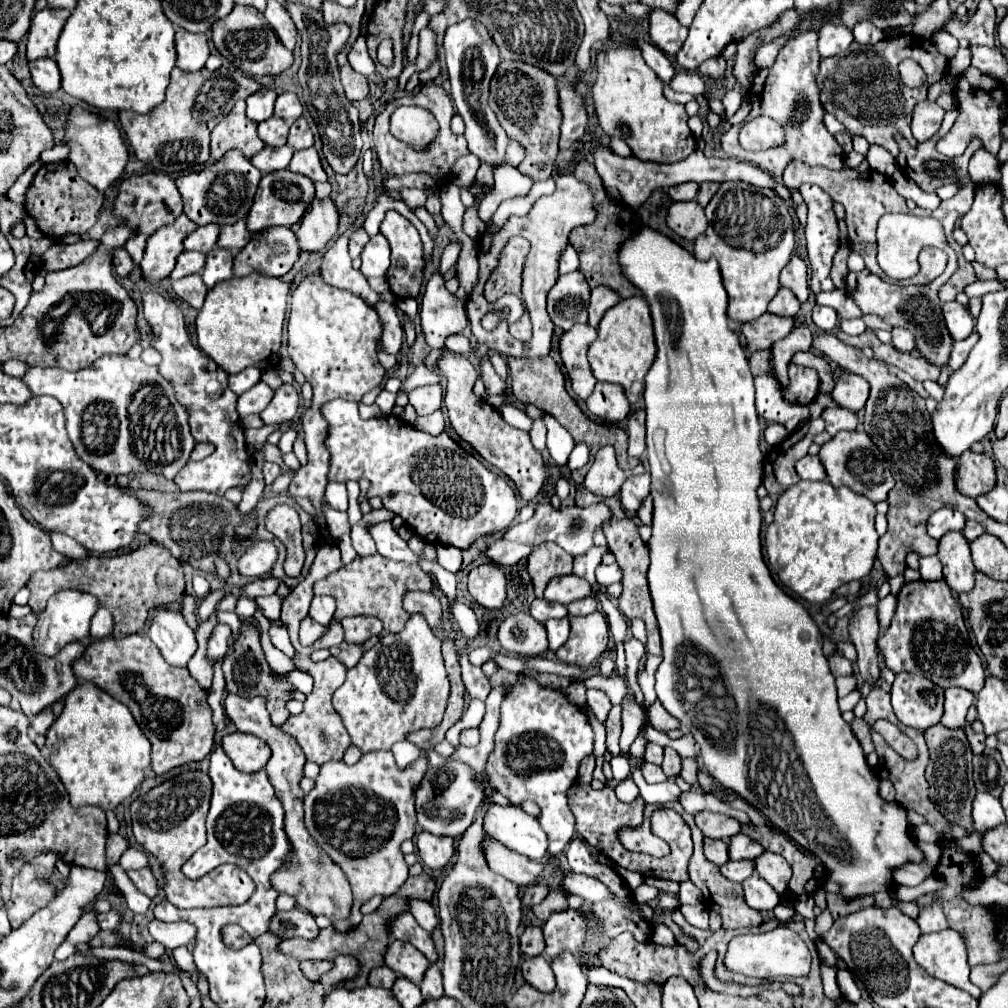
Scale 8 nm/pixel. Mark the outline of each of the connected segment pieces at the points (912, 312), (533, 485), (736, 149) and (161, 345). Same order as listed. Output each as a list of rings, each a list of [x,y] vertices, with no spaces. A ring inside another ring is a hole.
[[[865,268],[861,272],[851,272],[845,284],[847,284],[849,296],[855,300],[855,304],[859,306],[863,314],[877,314],[891,326],[909,328],[911,332],[915,332],[917,348],[923,352],[927,360],[931,360],[937,366],[947,364],[949,352],[953,348],[953,340],[945,328],[945,320],[941,314],[941,300],[937,296],[939,292],[937,280],[925,286],[893,286],[889,282],[883,282],[879,276],[875,276],[873,272]],[[929,308],[933,308],[935,312],[929,312]]]
[[[443,354],[436,362],[436,367],[441,376],[445,376],[445,396],[443,402],[447,406],[447,416],[451,428],[457,432],[461,440],[465,440],[475,452],[479,452],[489,464],[499,468],[503,474],[507,474],[513,484],[517,486],[523,500],[533,500],[547,478],[547,464],[539,452],[535,452],[529,434],[525,430],[509,426],[501,412],[495,406],[485,406],[483,400],[479,400],[473,394],[473,384],[479,378],[479,368],[473,366],[465,356],[461,354]]]
[[[805,34],[799,36],[795,40],[791,40],[777,56],[775,64],[769,68],[769,74],[761,86],[761,90],[753,90],[753,98],[751,100],[751,114],[747,116],[745,122],[749,122],[751,118],[755,118],[757,114],[765,114],[773,120],[777,120],[779,124],[785,124],[785,136],[787,142],[781,148],[775,150],[767,150],[767,152],[747,152],[741,148],[737,136],[741,126],[731,126],[723,136],[721,136],[721,148],[725,150],[727,156],[737,158],[737,160],[745,160],[761,170],[765,170],[767,174],[771,174],[777,182],[783,176],[783,170],[787,166],[787,162],[791,158],[797,158],[805,164],[815,164],[815,166],[827,166],[833,170],[841,170],[845,168],[845,154],[843,148],[837,144],[837,140],[833,138],[833,134],[827,132],[825,124],[823,124],[823,106],[819,102],[819,90],[815,84],[815,76],[819,70],[819,50],[817,50],[817,34]]]
[[[147,290],[143,294],[143,312],[153,334],[151,346],[163,358],[157,366],[159,374],[169,380],[179,404],[189,412],[193,438],[197,442],[211,442],[215,446],[215,452],[211,456],[201,462],[189,460],[181,472],[177,472],[177,486],[183,492],[203,490],[217,496],[223,496],[229,488],[235,486],[245,488],[251,482],[251,452],[247,452],[247,442],[243,438],[243,430],[235,410],[237,396],[227,388],[227,372],[223,368],[217,368],[217,364],[209,356],[205,356],[197,346],[191,344],[183,314],[177,304],[167,302],[155,290]]]

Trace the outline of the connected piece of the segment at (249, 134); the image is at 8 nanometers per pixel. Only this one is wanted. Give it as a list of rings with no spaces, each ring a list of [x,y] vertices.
[[[239,100],[235,108],[215,126],[211,136],[211,158],[219,160],[227,150],[237,148],[247,158],[263,150],[263,140],[257,136],[257,122],[245,114],[245,102]]]

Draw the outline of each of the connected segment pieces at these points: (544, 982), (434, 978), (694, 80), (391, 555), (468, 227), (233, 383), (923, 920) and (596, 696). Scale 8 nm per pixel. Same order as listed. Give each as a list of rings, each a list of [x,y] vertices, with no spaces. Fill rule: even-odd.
[[[545,956],[527,958],[523,962],[523,978],[539,992],[553,992],[555,990],[555,976]]]
[[[431,964],[429,970],[425,972],[423,982],[419,984],[419,988],[423,992],[423,1000],[437,1000],[437,998],[441,998],[443,996],[443,984],[441,982],[443,982],[441,980],[441,970],[435,964]]]
[[[679,72],[673,82],[671,88],[677,92],[689,92],[689,94],[703,94],[705,92],[705,80],[699,72]]]
[[[381,522],[377,526],[373,526],[371,536],[377,544],[377,552],[389,560],[399,560],[399,562],[407,562],[407,564],[419,564],[419,556],[415,552],[409,550],[407,542],[397,534],[397,530],[393,530],[391,522]]]
[[[477,207],[466,209],[463,216],[463,230],[472,239],[479,239],[485,231],[486,225],[483,225],[479,216]]]
[[[245,368],[245,372],[239,372],[237,376],[229,376],[229,388],[239,396],[253,388],[261,378],[261,372],[257,368]]]
[[[933,904],[933,906],[927,906],[921,910],[919,918],[917,918],[917,924],[921,928],[923,934],[929,934],[929,932],[939,932],[939,930],[945,930],[949,928],[947,926],[947,920],[945,920],[945,914],[941,910],[939,904]]]
[[[589,688],[589,690],[587,690],[587,702],[589,702],[591,710],[595,712],[595,718],[603,724],[603,722],[607,720],[609,710],[611,710],[611,700],[609,700],[609,696],[607,696],[603,690]]]

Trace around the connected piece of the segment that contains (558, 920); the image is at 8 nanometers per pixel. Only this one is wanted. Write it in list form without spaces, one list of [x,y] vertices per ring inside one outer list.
[[[565,910],[553,914],[545,924],[543,924],[543,934],[545,934],[545,954],[547,958],[557,956],[561,948],[569,948],[581,964],[589,964],[583,958],[583,942],[585,942],[585,930],[587,930],[587,920],[581,918],[577,910]]]

